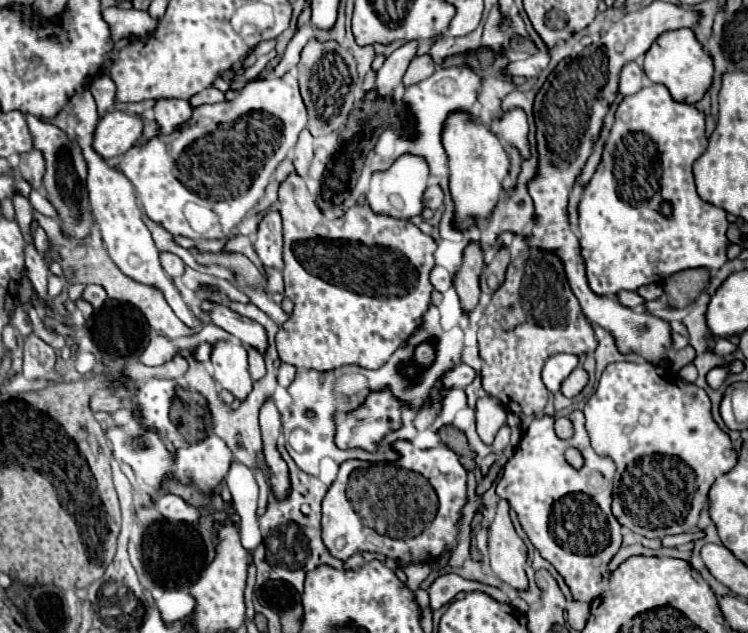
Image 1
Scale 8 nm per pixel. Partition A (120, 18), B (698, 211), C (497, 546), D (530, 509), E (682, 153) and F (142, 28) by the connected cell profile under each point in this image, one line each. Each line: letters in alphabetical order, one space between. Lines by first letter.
A F
B E
C
D

